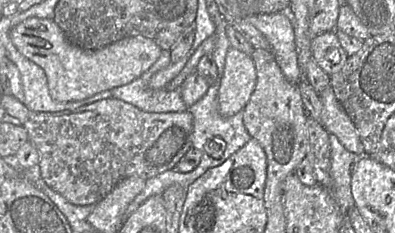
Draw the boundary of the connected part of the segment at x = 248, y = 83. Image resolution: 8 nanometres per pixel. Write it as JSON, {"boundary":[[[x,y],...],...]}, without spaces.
{"boundary":[[[230,47],[219,80],[215,84],[221,116],[230,117],[243,110],[255,89],[256,78],[251,55]]]}

